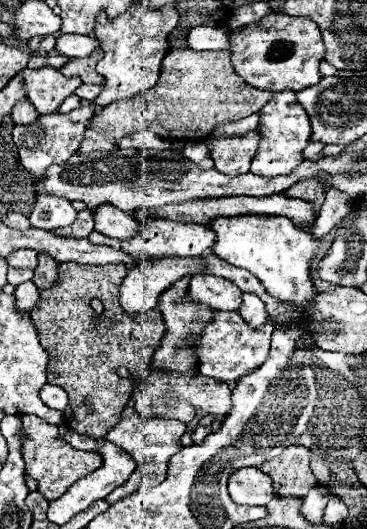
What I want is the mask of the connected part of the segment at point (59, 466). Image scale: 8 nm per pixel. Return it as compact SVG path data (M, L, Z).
M22 415L22 459L26 463L26 473L36 479L38 491L48 499L54 501L62 497L78 479L86 477L88 473L96 471L102 465L100 453L78 451L58 435L58 427L44 423L44 419L36 415Z

